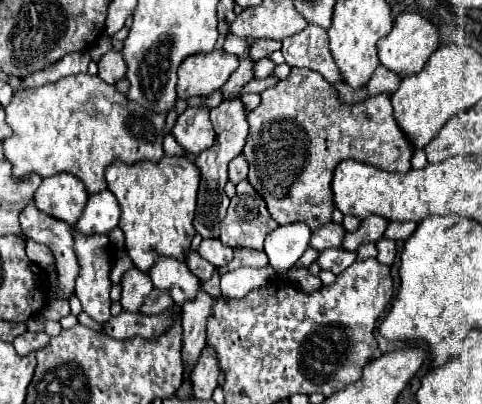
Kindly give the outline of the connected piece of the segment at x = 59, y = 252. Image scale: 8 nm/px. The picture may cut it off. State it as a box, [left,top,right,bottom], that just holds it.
[20,200,78,298]

